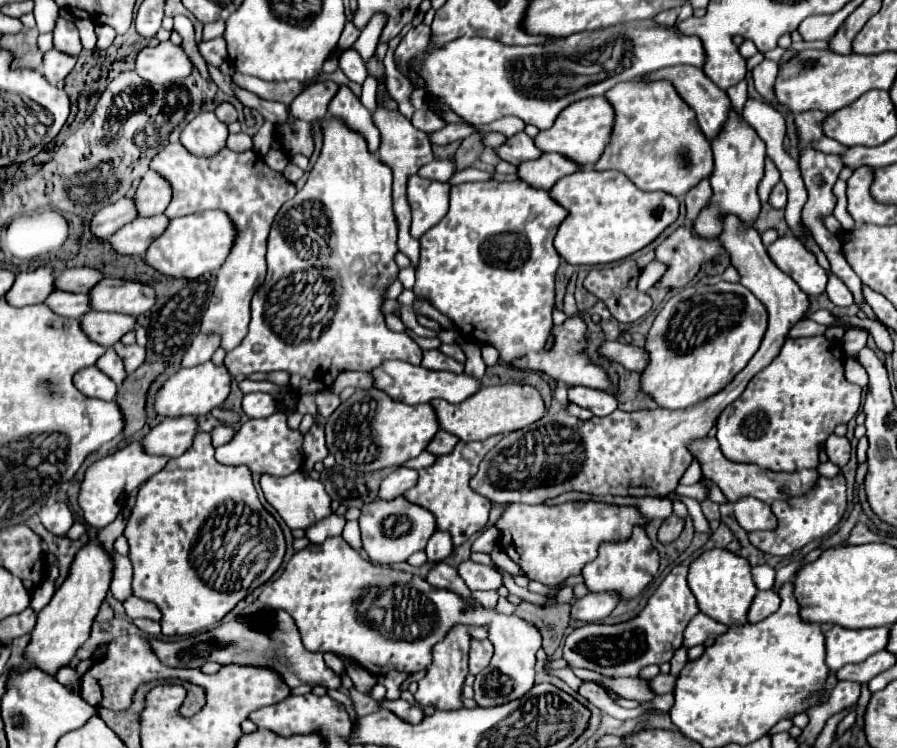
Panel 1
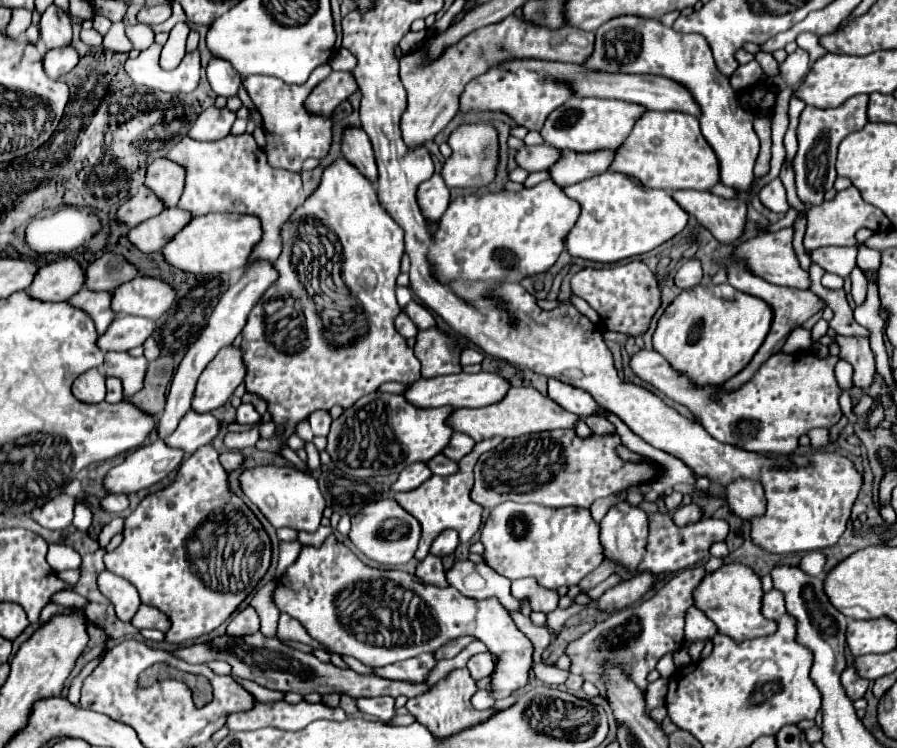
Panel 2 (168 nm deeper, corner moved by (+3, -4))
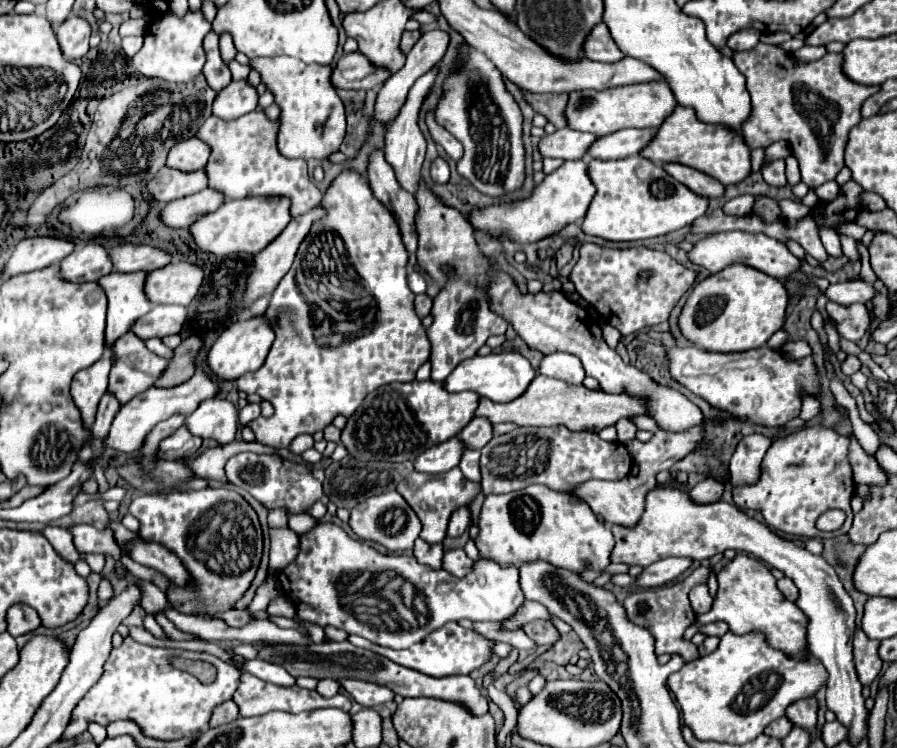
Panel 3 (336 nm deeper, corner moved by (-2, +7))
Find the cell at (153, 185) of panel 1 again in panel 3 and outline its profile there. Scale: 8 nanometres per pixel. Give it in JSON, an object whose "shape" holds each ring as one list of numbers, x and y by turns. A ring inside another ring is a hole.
{"shape":[[188,138,170,150,168,166,182,172,194,172,204,168,208,156,210,156,208,144,204,144,200,138]]}

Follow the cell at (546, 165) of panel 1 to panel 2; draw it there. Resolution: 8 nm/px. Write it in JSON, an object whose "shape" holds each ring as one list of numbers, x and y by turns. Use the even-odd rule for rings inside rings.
{"shape":[[563,151,559,163,549,169,551,181,559,187,579,183,587,177,605,173,613,161,613,151,595,151,595,153,575,153]]}

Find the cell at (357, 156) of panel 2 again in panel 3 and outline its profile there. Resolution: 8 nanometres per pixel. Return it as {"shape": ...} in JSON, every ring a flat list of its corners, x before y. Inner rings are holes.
{"shape":[[378,150,370,156,368,180,370,180,372,194,394,214,406,250,410,254,414,254,416,244,418,244,418,234,416,234,416,226,414,226,416,198,410,192,400,188,392,166,384,160,382,150]]}

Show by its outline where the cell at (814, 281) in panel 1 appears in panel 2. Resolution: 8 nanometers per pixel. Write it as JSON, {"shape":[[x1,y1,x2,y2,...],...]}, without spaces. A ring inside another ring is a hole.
{"shape":[[784,228,777,233,763,233,751,241,745,241,735,255,759,277,763,277,769,283,775,285,787,285,787,287,797,287,797,289,809,289,811,287,811,279,809,273,799,265,799,259,793,251,793,228]]}

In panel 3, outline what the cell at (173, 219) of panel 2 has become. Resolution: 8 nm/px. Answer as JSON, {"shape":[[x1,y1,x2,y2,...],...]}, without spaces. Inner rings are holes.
{"shape":[[206,188,192,196,168,202,160,218,170,228,188,228,196,220,200,220,200,216,216,210,224,202,226,202,226,196,222,192,216,192,214,188]]}

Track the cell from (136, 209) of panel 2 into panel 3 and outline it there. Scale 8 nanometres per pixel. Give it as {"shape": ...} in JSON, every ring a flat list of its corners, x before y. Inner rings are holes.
{"shape":[[162,168,150,182,148,192,154,200,170,202,176,198,184,198,208,188,208,176,204,170,196,172,180,172,172,168]]}

